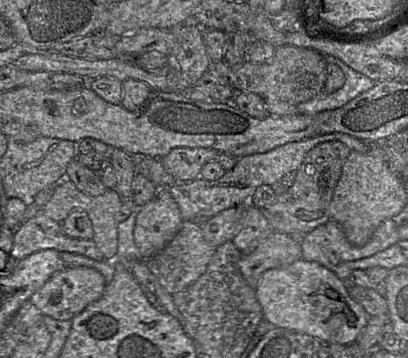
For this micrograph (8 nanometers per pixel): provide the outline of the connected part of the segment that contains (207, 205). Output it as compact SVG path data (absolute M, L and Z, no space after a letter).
M345 132L334 133L338 134L329 136L328 133L317 135L311 138L289 142L267 152L255 153L238 158L237 164L217 180L206 180L202 177L198 177L190 182L176 182L172 186L158 188L169 189L170 194L179 206L183 220L194 222L194 219L197 217L210 219L226 209L238 205L245 205L261 185L281 183L283 184L284 192L287 178L291 176L294 178L295 171L304 163L310 151L324 142L340 141L358 152L367 152L371 148L371 144L365 143L363 140L350 134Z

